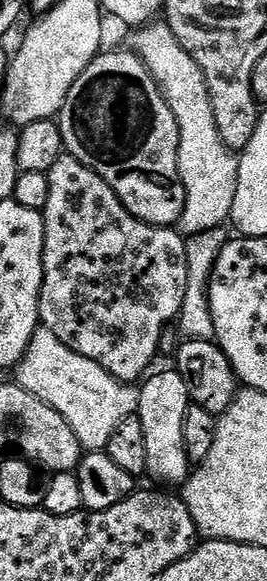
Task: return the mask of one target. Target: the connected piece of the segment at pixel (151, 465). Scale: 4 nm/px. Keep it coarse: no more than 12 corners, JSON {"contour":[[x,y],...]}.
{"contour":[[175,370],[140,393],[147,475],[182,486],[190,461],[182,422],[190,403]]}

